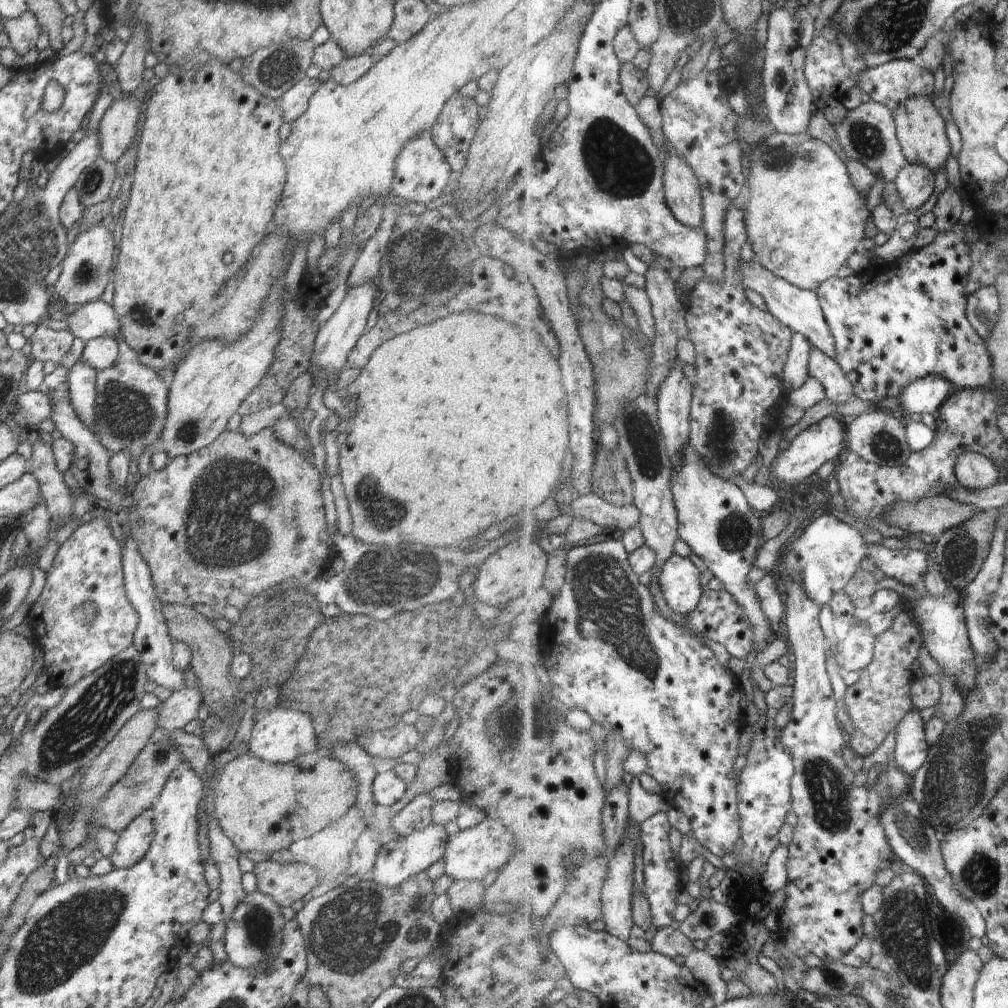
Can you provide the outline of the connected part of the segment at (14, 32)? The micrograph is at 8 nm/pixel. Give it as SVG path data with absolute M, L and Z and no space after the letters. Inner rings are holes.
M29 9L14 19L1 20L4 25L4 31L8 34L10 39L10 47L19 55L24 55L36 48L36 44L41 32L40 24L34 16L34 12Z

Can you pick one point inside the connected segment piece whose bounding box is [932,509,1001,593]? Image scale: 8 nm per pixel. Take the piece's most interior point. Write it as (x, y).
(961, 553)

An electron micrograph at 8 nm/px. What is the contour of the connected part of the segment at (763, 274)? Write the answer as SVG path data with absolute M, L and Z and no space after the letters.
M742 261L742 276L744 276L747 288L759 293L765 299L769 311L778 317L780 321L788 324L795 334L801 333L810 338L812 345L836 359L836 356L838 356L836 354L838 352L836 350L836 340L834 340L832 328L830 328L830 324L826 320L817 292L794 286L792 282L788 282L788 280L772 274L768 268L764 268L760 264L760 261Z

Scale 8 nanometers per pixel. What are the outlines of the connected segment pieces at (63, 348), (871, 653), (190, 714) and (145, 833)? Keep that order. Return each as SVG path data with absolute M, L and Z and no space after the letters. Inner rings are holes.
M39 325L33 336L29 339L32 359L45 363L51 360L60 370L64 356L70 352L73 344L73 335L66 329L57 331L48 329L45 325Z
M866 621L842 631L838 659L843 673L864 671L874 661L877 636Z
M182 686L178 692L172 693L168 700L162 701L160 714L158 714L158 727L165 728L165 732L178 731L184 728L186 724L197 719L199 708L202 705L203 697L196 687Z
M142 814L134 818L128 827L119 833L115 852L112 852L112 856L109 857L114 869L129 868L138 860L142 860L152 844L152 838L154 838L152 818L146 818Z

